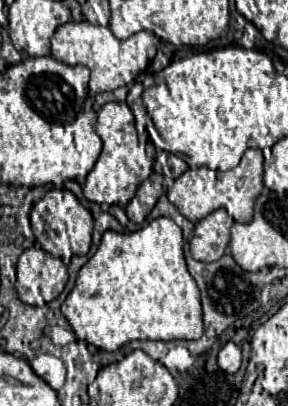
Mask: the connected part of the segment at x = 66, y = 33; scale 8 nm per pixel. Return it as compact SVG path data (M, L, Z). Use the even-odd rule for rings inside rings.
M83 20L83 22L67 22L57 28L57 32L51 40L51 56L61 64L87 66L91 70L88 88L91 90L91 94L99 94L105 90L115 90L119 86L131 84L155 58L156 43L155 34L147 32L147 30L141 30L127 40L119 40L113 36L113 32L109 28Z

